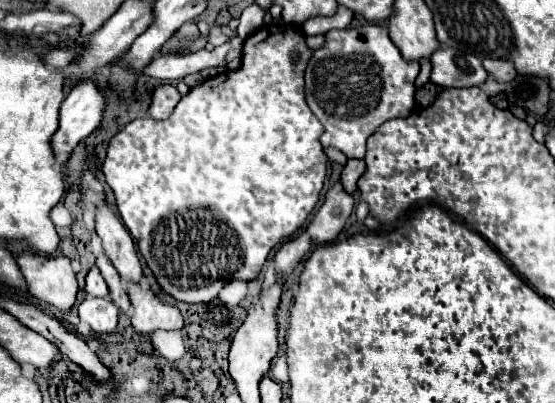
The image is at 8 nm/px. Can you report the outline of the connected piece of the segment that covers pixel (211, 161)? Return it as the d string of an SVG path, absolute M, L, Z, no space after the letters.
M265 24L259 28L255 34L251 34L245 44L243 44L243 58L241 58L241 68L239 70L223 70L215 78L203 80L187 96L179 100L175 106L175 112L171 118L157 122L153 118L143 118L143 120L133 120L129 122L119 134L115 134L109 142L107 148L107 158L103 162L103 174L107 184L115 192L117 200L117 210L123 218L123 224L135 238L139 252L147 260L149 268L153 270L157 282L163 286L165 292L169 292L175 300L183 302L211 302L217 298L219 290L231 282L231 280L253 280L261 272L271 248L285 238L289 238L293 232L297 232L311 210L315 208L325 174L327 174L327 156L323 152L323 146L319 142L319 134L323 132L321 122L315 118L315 114L309 110L305 102L305 82L303 82L303 72L305 66L311 58L313 50L307 48L305 44L305 32L299 26L273 26Z

